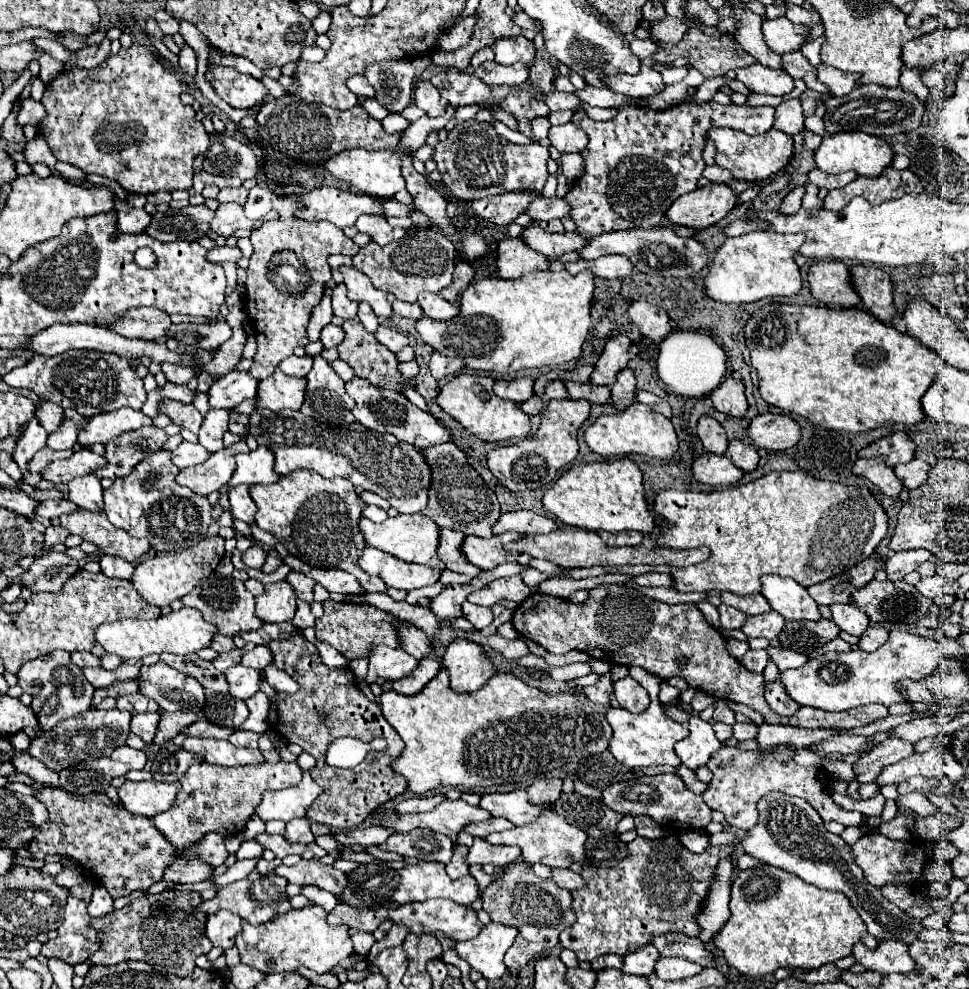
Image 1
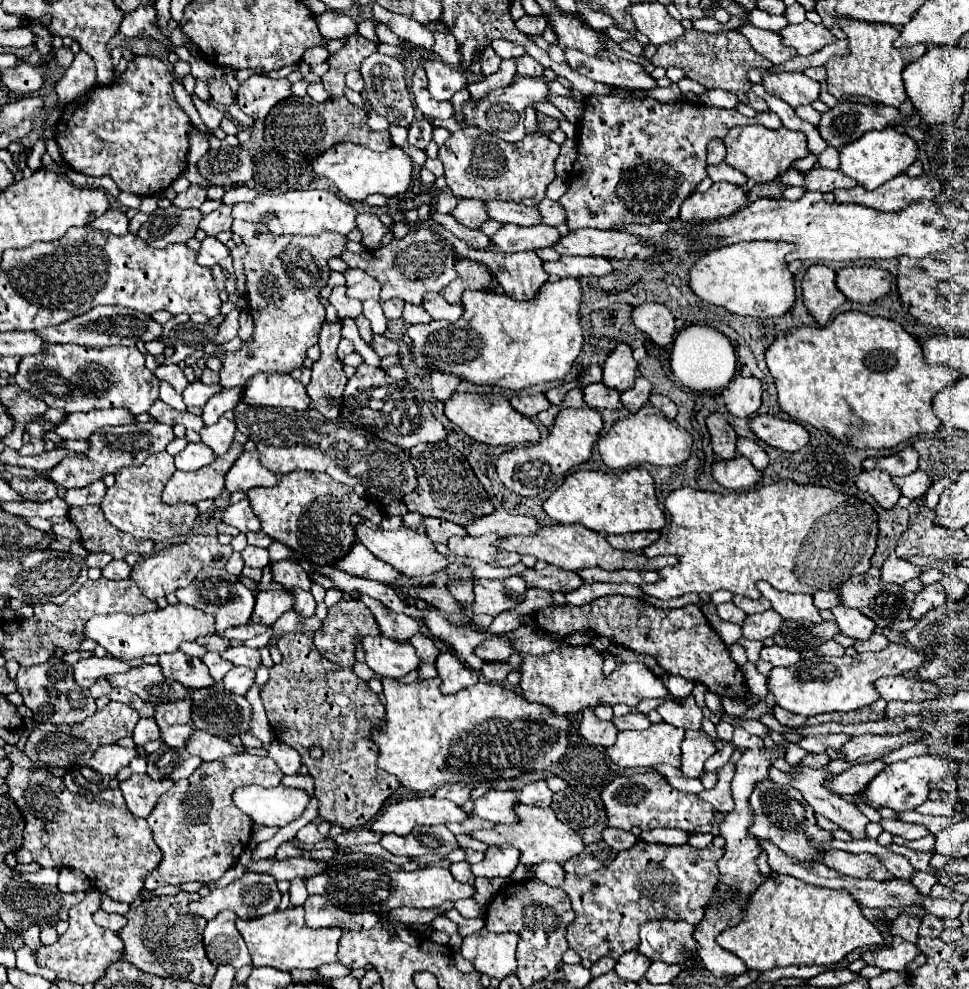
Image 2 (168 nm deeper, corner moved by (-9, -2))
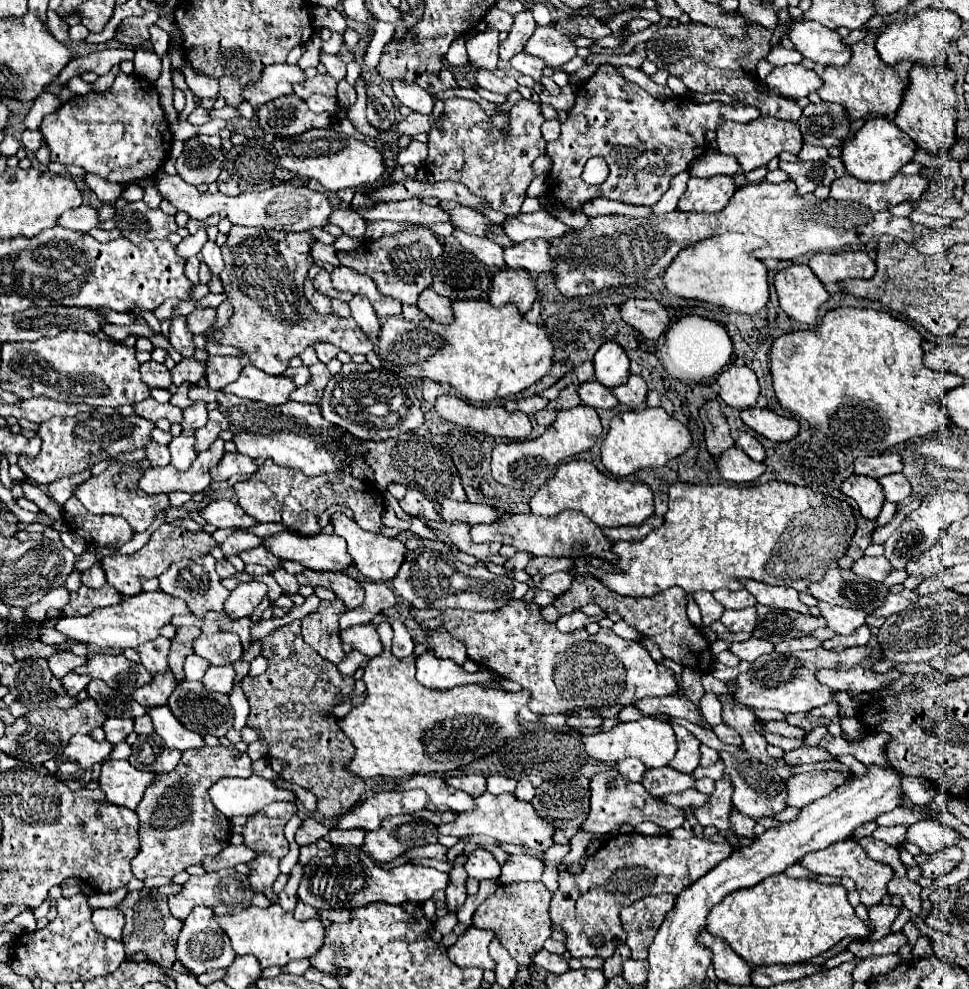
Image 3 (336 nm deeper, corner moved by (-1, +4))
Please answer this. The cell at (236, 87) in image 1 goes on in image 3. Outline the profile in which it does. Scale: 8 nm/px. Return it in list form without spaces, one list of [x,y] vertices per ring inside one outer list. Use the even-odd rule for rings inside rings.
[[[268,65],[256,85],[244,87],[244,97],[252,105],[264,105],[272,99],[294,93],[292,87],[302,81],[306,81],[306,75],[298,65]]]

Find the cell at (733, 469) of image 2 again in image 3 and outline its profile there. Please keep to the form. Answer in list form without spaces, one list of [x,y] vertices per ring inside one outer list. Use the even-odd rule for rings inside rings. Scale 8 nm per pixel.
[[[730,447],[718,457],[718,471],[732,483],[748,483],[758,479],[766,471],[766,467],[764,463],[752,461],[742,449]]]

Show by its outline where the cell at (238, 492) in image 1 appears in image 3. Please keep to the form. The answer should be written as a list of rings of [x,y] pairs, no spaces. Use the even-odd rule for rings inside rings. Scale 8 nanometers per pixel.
[[[214,501],[200,511],[202,519],[214,527],[236,527],[248,529],[256,521],[244,513],[244,509],[234,501]]]

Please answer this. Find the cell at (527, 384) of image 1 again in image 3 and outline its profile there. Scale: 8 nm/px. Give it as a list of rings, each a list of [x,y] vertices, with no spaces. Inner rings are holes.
[[[534,395],[534,397],[520,399],[520,401],[506,401],[504,407],[506,407],[506,411],[522,411],[522,413],[530,415],[530,413],[542,411],[546,405],[548,405],[548,399],[544,399],[540,395]]]

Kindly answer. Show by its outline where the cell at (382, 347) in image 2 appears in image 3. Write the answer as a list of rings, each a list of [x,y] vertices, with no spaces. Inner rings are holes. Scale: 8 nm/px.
[[[234,225],[228,233],[226,243],[222,245],[222,257],[224,257],[224,271],[220,273],[224,293],[234,309],[228,327],[222,327],[222,331],[216,331],[212,335],[214,343],[224,343],[224,345],[234,345],[240,347],[246,357],[236,359],[236,357],[210,357],[208,363],[208,387],[220,389],[226,387],[228,383],[238,379],[238,371],[246,365],[252,363],[254,367],[262,369],[268,375],[282,375],[288,369],[288,361],[296,355],[300,355],[306,347],[314,343],[332,343],[338,349],[346,351],[348,355],[362,353],[366,355],[372,351],[370,339],[360,333],[356,323],[348,319],[320,319],[320,315],[314,311],[314,307],[308,303],[304,297],[304,279],[308,269],[314,265],[314,259],[310,255],[310,243],[314,237],[310,233],[280,233],[280,231],[268,231],[262,227],[238,227]]]

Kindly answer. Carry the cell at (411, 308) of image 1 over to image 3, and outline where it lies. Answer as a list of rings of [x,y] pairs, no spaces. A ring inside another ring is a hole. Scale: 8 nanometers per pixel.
[[[402,305],[402,315],[408,321],[422,321],[422,319],[426,319],[424,311],[420,311],[416,305]]]

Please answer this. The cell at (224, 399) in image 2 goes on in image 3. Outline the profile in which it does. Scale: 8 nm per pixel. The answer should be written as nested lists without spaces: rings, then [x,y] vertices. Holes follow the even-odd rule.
[[[192,403],[182,413],[184,413],[184,419],[182,419],[184,429],[204,427],[204,423],[206,423],[206,403]]]

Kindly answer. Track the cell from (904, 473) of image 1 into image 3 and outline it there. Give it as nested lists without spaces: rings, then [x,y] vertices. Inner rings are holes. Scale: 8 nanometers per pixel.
[[[892,473],[886,475],[882,479],[878,479],[878,483],[882,485],[884,491],[884,499],[892,501],[892,503],[900,503],[904,501],[912,491],[910,491],[910,483],[902,473]]]

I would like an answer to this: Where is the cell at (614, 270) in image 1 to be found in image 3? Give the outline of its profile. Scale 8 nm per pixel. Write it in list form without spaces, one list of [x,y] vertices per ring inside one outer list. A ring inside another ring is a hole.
[[[532,239],[524,243],[516,243],[514,247],[504,247],[504,261],[512,269],[526,271],[550,271],[554,267],[554,259],[548,255],[548,241]]]

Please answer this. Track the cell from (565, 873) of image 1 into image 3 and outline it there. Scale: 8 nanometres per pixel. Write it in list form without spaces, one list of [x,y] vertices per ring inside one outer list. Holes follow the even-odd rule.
[[[512,855],[504,865],[498,877],[500,883],[522,883],[522,881],[540,881],[542,861],[530,855]]]

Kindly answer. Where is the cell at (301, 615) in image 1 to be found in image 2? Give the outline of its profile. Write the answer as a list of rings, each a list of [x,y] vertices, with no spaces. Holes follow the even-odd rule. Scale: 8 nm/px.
[[[294,589],[292,591],[294,597],[296,597],[296,603],[294,603],[294,611],[302,617],[312,617],[316,613],[316,601],[312,597],[310,591],[302,591],[302,589]]]

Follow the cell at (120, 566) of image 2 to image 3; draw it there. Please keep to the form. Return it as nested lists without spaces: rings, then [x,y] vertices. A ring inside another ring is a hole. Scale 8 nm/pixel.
[[[98,563],[92,567],[92,571],[84,571],[80,579],[82,579],[84,587],[92,587],[92,589],[100,589],[100,587],[106,585],[104,571],[102,571],[102,567]]]

